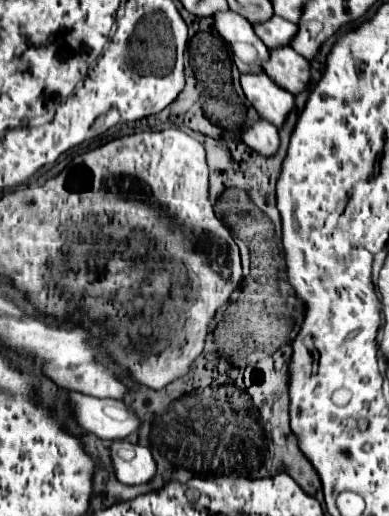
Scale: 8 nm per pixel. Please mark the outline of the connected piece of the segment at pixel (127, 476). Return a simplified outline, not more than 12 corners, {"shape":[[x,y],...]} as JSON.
{"shape":[[113,441],[115,475],[125,485],[143,485],[157,463],[143,445]]}

